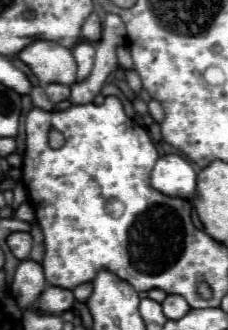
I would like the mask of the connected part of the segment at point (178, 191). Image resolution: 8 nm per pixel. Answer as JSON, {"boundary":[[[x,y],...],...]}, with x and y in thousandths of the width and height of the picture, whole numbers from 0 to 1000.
{"boundary":[[[719,470],[667,512],[667,567],[737,597],[842,603],[860,573],[860,518],[798,470]]]}

